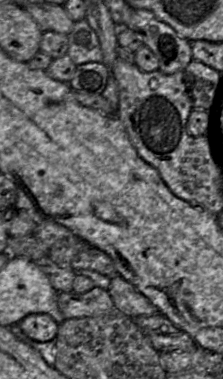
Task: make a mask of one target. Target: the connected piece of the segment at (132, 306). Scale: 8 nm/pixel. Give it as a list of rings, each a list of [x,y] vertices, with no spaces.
[[[122,276],[110,280],[108,293],[116,308],[130,318],[158,314],[158,309],[133,284]]]

